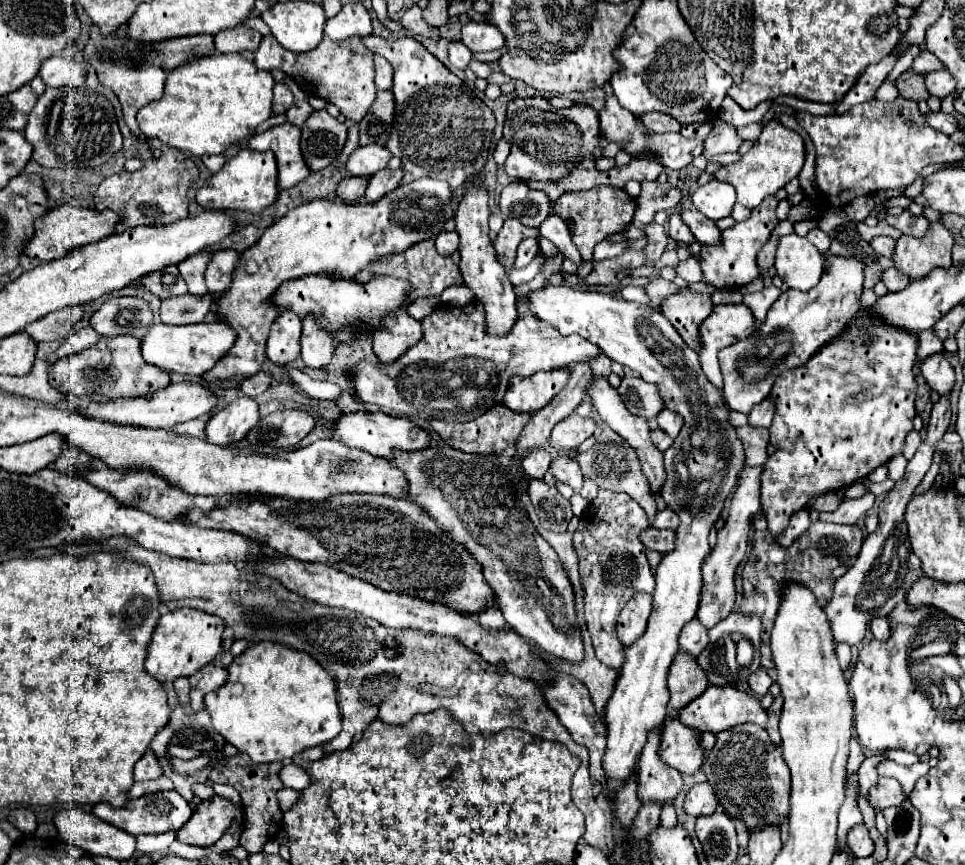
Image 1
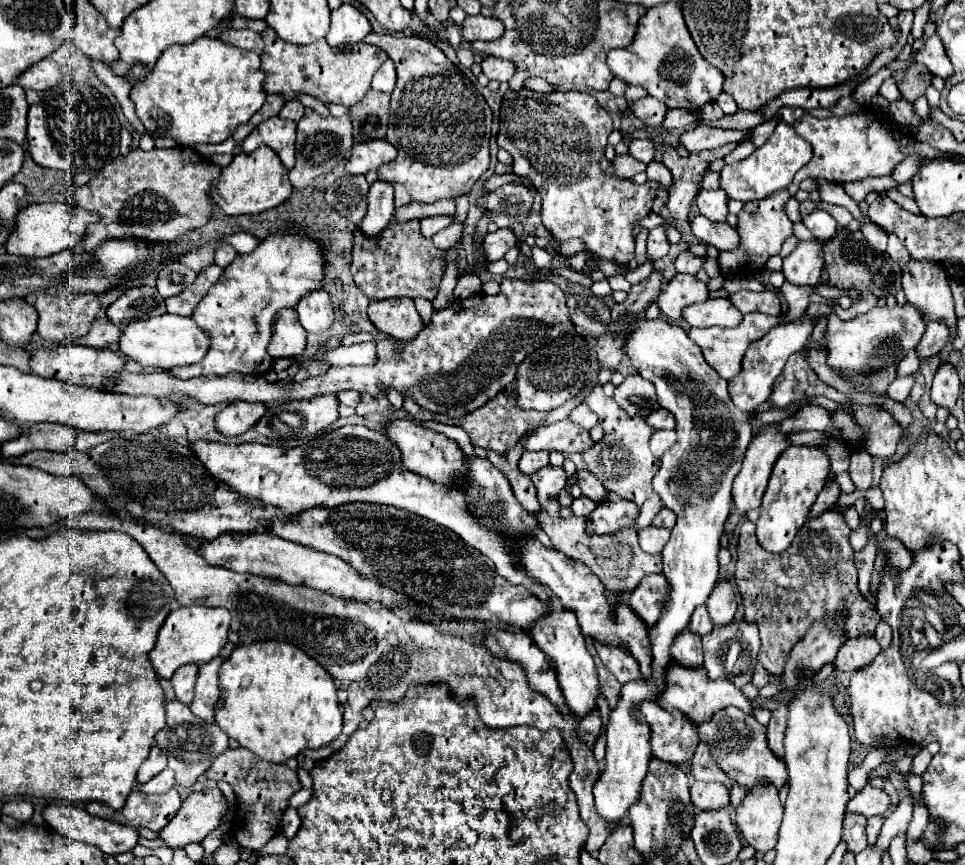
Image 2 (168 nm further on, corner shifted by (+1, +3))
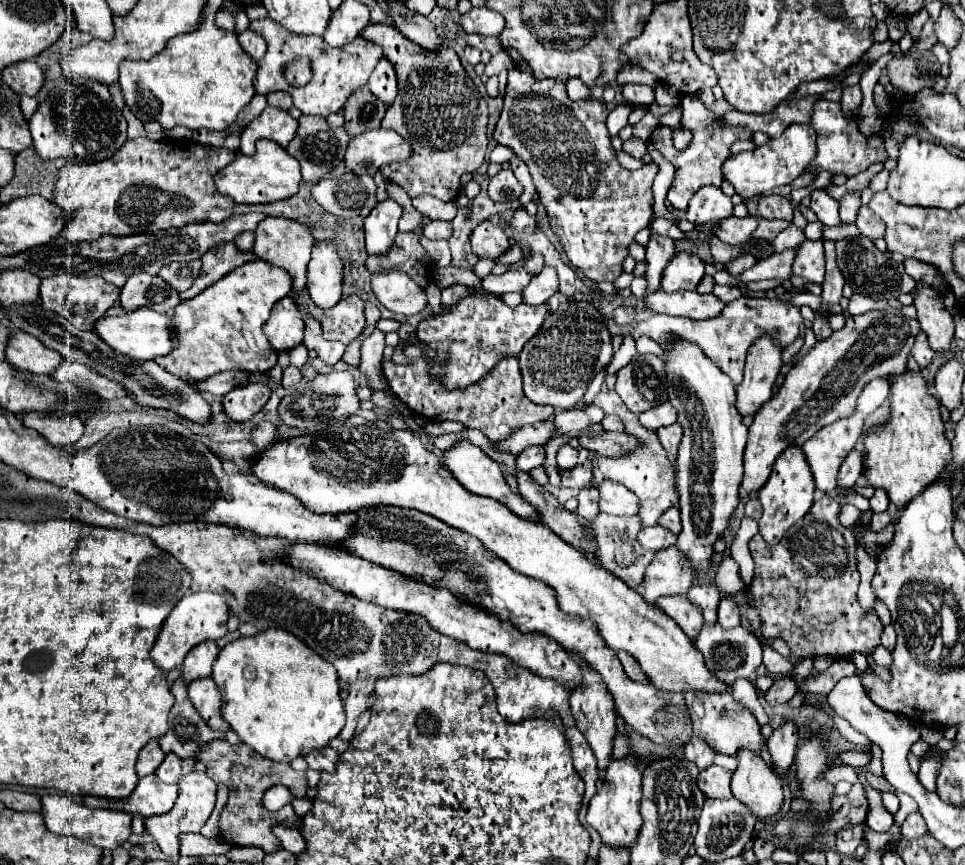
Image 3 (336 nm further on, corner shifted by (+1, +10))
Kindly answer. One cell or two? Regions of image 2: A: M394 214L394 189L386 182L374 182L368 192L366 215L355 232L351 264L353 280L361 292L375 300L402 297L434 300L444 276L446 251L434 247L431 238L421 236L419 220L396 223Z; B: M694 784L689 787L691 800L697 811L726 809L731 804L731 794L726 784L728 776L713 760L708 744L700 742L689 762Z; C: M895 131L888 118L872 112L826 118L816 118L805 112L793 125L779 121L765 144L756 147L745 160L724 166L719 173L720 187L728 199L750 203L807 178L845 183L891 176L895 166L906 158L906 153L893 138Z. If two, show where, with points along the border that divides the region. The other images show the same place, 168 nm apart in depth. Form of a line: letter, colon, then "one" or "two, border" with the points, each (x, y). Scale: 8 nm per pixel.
A: two, border (392, 221), (376, 238), (363, 235), (359, 228)
B: two, border (695, 781), (713, 780), (725, 784)
C: two, border (793, 125), (792, 127), (810, 144), (811, 152), (810, 158), (794, 175), (793, 182)

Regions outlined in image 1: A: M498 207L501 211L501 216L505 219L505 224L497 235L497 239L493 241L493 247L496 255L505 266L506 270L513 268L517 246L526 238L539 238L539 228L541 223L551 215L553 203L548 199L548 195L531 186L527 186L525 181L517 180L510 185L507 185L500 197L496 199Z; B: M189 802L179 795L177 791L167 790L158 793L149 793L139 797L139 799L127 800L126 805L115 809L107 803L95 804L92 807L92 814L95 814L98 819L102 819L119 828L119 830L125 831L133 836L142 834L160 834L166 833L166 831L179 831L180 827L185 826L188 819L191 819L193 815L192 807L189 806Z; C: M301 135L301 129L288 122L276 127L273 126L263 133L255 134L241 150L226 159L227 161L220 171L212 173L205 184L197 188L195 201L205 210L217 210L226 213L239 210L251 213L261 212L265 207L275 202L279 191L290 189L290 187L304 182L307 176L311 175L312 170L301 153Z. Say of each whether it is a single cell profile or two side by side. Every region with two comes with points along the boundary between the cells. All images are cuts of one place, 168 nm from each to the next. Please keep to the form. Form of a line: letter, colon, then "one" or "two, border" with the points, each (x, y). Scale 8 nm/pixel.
A: two, border (504, 218), (517, 218), (523, 224), (537, 228)
B: one
C: two, border (244, 147), (259, 151), (268, 149), (271, 152), (275, 159), (277, 188), (279, 190)

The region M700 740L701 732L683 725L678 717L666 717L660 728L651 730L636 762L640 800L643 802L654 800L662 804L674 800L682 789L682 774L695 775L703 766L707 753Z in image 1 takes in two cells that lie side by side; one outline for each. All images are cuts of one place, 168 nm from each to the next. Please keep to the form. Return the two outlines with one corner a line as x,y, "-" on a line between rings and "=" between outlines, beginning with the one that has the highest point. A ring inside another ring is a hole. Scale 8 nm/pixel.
666,717
661,728
661,760
667,763
667,765
670,765
670,767
673,767
673,769
676,769
676,771
680,771
685,775
695,775
697,771
700,771
707,754
700,743
701,732
687,727
687,725
683,725
678,717
=
661,727
649,732
636,762
638,794
643,802
654,800
664,804
674,800
682,789
682,773
661,760
661,732

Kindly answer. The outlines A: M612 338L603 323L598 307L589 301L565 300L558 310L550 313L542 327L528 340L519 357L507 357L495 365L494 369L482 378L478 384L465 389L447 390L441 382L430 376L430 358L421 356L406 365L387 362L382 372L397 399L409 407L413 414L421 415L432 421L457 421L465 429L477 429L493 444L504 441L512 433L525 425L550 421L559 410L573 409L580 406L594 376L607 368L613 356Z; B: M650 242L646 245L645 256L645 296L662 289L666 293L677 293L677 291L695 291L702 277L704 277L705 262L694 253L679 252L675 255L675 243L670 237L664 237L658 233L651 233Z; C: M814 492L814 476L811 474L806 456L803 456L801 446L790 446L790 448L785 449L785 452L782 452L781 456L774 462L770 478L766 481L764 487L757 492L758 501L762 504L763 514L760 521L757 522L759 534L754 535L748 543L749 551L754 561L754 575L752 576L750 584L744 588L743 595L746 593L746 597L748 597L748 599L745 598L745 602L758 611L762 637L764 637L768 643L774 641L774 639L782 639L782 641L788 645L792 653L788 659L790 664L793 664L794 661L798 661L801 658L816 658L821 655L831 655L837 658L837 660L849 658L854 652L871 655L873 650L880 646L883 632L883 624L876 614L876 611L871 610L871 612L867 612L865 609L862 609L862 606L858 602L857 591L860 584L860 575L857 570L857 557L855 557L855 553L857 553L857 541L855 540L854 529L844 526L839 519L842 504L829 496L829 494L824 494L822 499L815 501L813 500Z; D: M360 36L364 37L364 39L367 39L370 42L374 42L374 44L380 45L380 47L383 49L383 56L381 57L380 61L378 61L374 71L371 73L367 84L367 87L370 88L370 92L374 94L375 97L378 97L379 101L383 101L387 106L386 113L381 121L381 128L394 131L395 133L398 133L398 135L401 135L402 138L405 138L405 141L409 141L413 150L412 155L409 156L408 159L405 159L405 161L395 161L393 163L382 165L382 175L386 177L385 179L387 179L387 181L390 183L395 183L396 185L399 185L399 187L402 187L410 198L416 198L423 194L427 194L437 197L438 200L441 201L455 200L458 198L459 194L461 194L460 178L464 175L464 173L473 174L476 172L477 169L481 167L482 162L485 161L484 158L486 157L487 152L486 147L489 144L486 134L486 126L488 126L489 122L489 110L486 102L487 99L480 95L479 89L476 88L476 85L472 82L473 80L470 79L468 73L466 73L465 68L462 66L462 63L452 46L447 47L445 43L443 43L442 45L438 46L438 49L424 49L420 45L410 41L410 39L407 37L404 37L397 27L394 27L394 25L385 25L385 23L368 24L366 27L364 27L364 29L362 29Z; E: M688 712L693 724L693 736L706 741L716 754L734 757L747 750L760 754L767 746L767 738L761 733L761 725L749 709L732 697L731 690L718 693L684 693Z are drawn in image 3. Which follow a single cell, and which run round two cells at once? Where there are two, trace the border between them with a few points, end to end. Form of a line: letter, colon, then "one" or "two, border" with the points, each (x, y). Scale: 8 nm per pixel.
A: two, border (517, 358), (522, 380), (522, 390), (525, 396), (538, 404), (550, 405), (555, 411)
B: two, border (674, 253), (661, 275), (661, 288)
C: two, border (815, 501), (776, 544), (772, 546), (768, 544), (759, 533)
D: two, border (382, 56), (393, 67), (397, 85), (396, 95), (387, 106)
E: one

